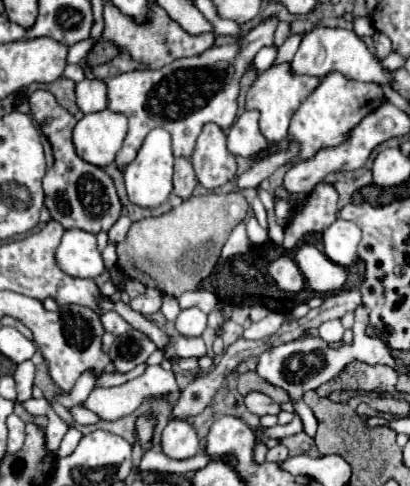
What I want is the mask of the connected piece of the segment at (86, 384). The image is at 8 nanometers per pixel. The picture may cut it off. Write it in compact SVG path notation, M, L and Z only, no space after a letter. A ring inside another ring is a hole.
M93 369L85 371L85 373L77 379L75 387L71 389L71 393L66 395L60 393L55 397L55 401L53 401L53 409L55 409L55 413L57 413L63 421L65 421L65 409L83 405L85 399L89 397L89 393L93 391L93 373L95 373Z

